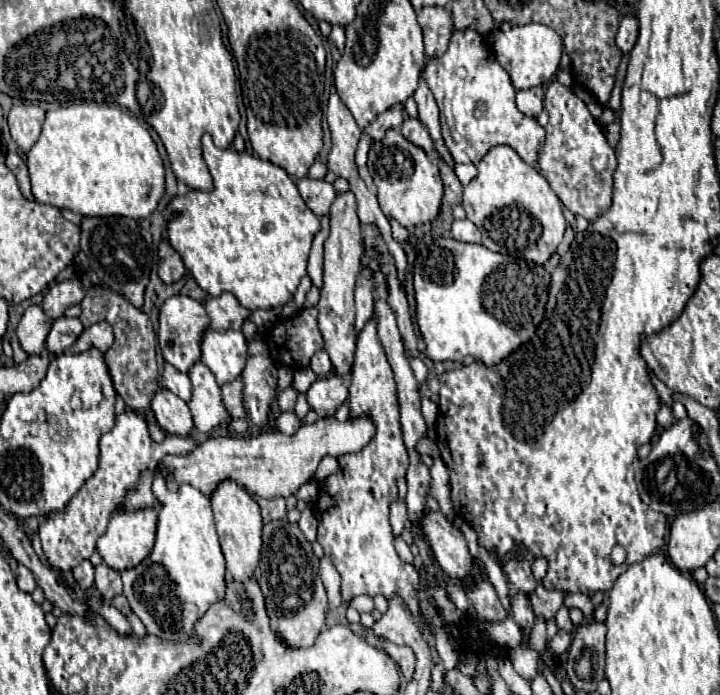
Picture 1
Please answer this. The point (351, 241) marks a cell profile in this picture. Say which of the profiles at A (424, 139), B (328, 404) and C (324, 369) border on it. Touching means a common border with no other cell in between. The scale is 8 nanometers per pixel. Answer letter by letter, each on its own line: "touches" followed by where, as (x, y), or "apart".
A: apart
B: touches (341, 374)
C: touches (329, 358)

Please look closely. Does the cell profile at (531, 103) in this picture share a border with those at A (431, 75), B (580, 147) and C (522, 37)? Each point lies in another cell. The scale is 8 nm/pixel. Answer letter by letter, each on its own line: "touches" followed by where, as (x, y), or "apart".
A: touches (520, 110)
B: touches (543, 97)
C: touches (530, 88)

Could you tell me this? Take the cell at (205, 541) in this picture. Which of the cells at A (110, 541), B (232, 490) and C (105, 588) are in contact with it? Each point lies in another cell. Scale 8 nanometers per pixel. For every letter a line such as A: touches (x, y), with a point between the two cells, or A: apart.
A: touches (152, 545)
B: touches (217, 535)
C: touches (121, 582)

